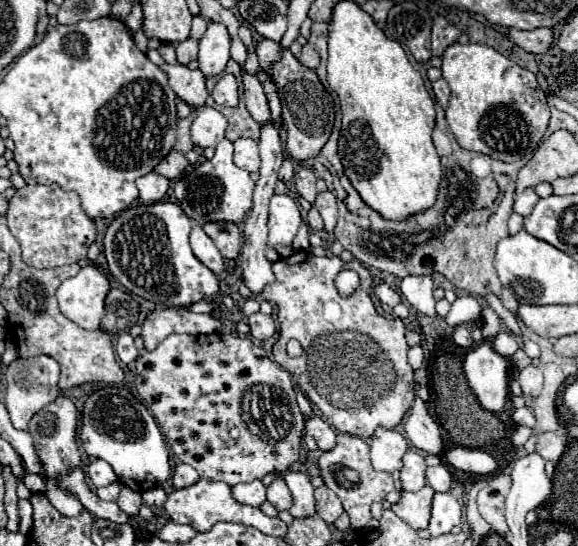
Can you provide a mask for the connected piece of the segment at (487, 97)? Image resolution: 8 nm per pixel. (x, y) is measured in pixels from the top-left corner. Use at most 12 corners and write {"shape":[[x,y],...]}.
{"shape":[[451,44],[447,126],[461,148],[531,156],[549,106],[531,72]]}

